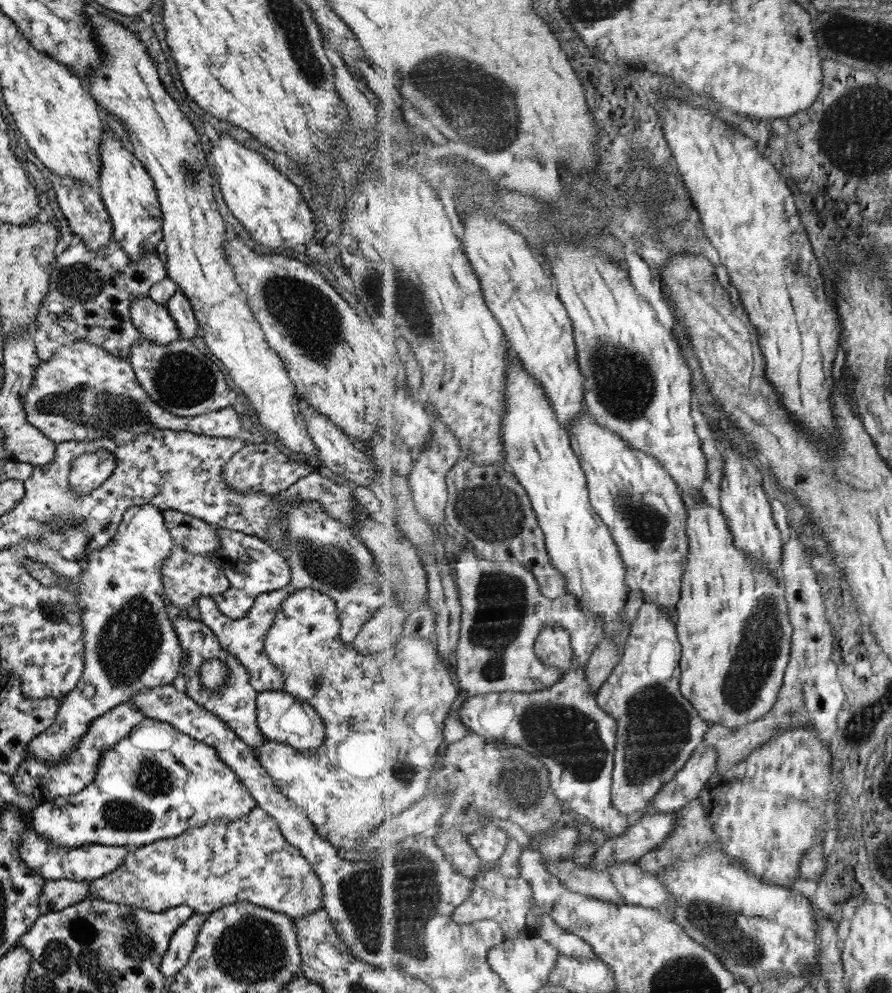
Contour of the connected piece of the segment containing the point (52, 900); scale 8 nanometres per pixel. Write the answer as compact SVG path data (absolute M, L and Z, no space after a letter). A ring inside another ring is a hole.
M67 879L44 881L38 896L40 914L61 910L83 900L86 897L88 886L88 881Z

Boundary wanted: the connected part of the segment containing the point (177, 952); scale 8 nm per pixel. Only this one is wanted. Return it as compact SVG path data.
M192 913L185 922L182 922L169 937L158 969L163 976L173 976L188 961L189 955L195 946L195 935L204 922L204 914Z

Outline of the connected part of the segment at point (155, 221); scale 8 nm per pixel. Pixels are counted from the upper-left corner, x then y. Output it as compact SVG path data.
M106 126L102 132L99 158L99 185L96 189L109 215L112 238L131 260L139 260L146 252L158 248L162 240L162 220L155 187L139 159L123 148Z

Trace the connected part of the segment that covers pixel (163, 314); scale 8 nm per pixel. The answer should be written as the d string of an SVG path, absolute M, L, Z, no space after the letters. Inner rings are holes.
M148 294L132 296L129 313L132 325L140 332L140 336L150 339L154 344L169 344L179 335L167 309L155 304Z

